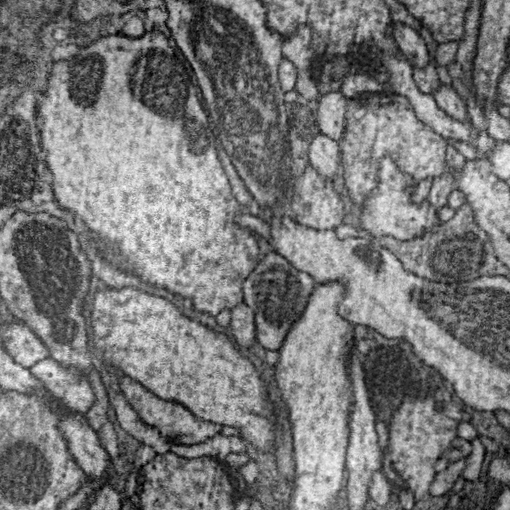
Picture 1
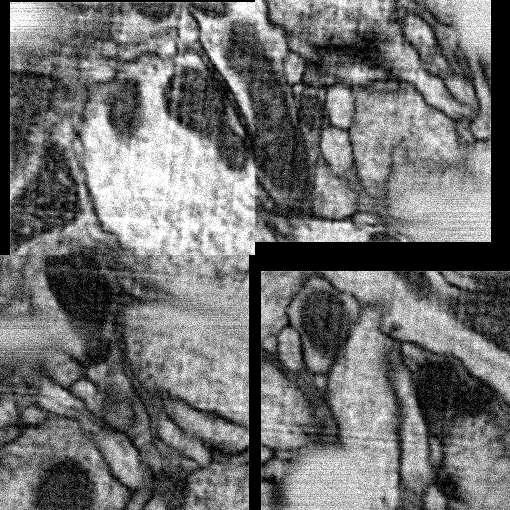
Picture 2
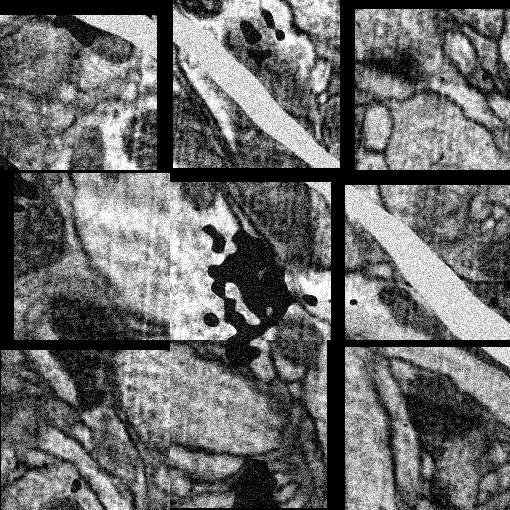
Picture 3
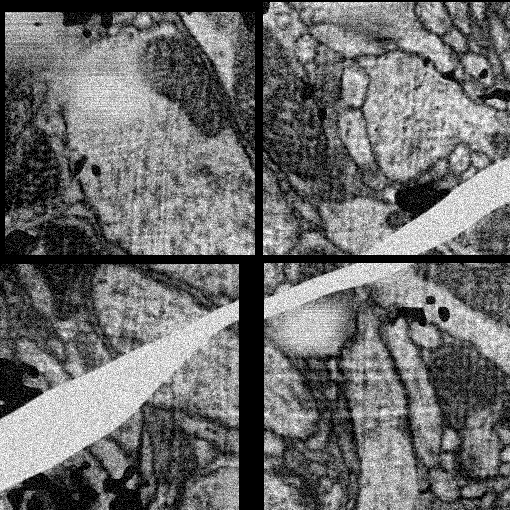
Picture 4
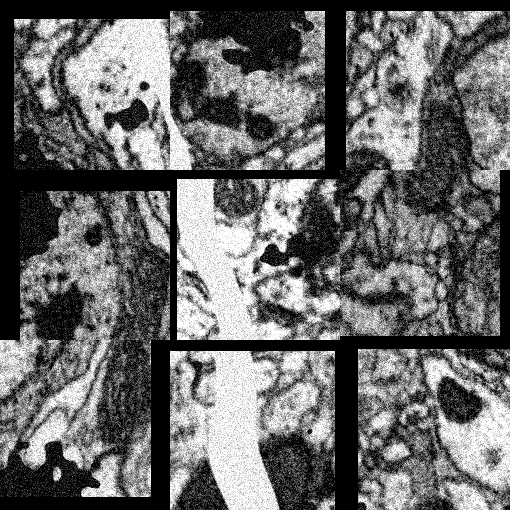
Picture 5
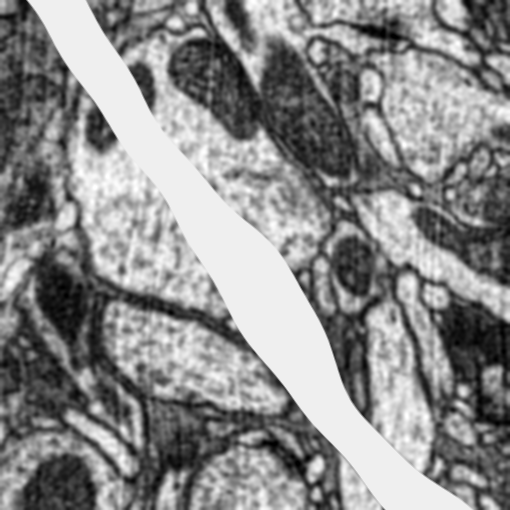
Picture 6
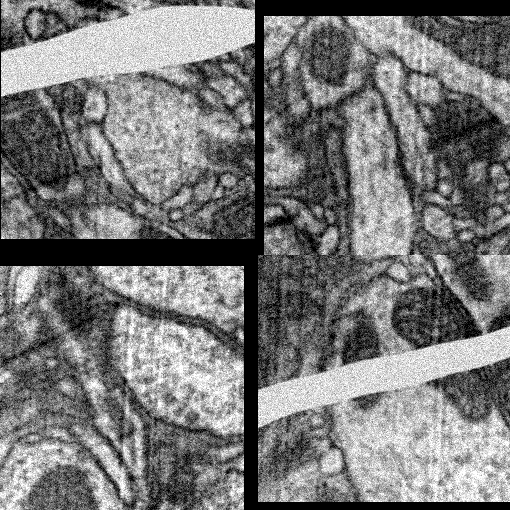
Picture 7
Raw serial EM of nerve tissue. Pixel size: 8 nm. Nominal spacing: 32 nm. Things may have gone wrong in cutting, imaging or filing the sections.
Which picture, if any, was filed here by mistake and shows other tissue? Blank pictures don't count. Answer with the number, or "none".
5

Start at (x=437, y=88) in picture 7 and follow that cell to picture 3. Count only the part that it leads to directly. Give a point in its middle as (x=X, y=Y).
(x=406, y=370)

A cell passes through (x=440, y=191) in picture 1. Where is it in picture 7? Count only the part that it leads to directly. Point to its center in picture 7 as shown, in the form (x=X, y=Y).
(x=203, y=192)

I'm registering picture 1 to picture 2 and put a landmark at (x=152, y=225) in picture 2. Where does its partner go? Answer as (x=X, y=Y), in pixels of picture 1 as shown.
(x=109, y=206)

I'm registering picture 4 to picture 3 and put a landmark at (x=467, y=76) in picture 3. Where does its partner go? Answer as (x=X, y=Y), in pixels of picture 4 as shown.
(x=438, y=34)

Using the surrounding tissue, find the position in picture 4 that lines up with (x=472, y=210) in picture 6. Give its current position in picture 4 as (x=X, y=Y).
(x=468, y=241)

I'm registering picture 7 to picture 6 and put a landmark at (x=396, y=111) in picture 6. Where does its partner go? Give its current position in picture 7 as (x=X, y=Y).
(x=119, y=129)

